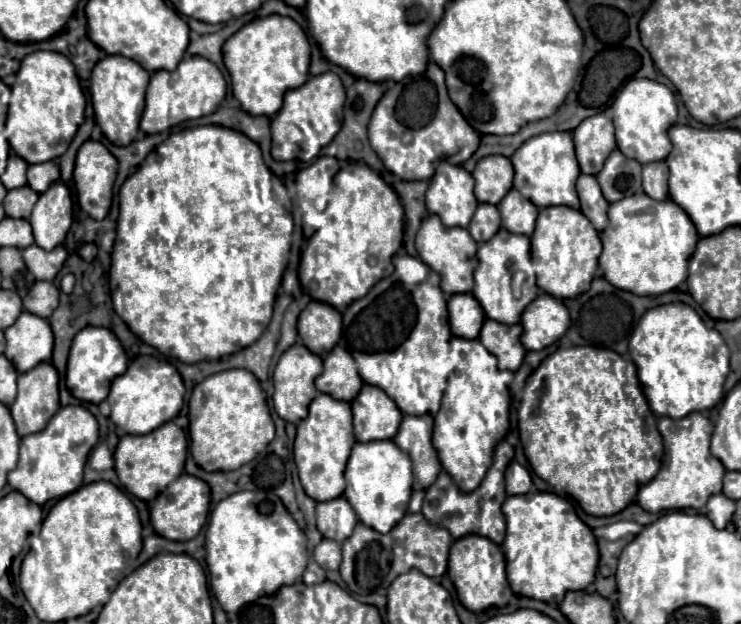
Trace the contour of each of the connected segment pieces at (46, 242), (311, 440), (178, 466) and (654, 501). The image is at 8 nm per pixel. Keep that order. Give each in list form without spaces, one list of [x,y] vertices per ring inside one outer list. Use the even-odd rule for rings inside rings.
[[[54,182],[40,198],[32,210],[30,226],[34,230],[34,240],[40,248],[56,248],[64,244],[74,222],[73,196],[64,182]]]
[[[318,394],[310,404],[310,414],[298,424],[294,440],[294,462],[304,492],[316,502],[334,500],[344,492],[344,470],[352,446],[352,410],[348,402],[334,400],[330,394]]]
[[[166,422],[150,434],[132,436],[126,434],[120,438],[116,452],[114,452],[114,470],[122,482],[122,486],[140,500],[154,500],[170,482],[174,482],[186,462],[188,454],[188,438],[180,426],[174,422]]]
[[[694,412],[682,420],[670,420],[670,418],[658,418],[658,430],[664,440],[664,456],[662,456],[662,468],[650,480],[644,484],[638,492],[638,504],[646,512],[662,512],[662,510],[674,510],[674,508],[702,508],[710,496],[722,492],[722,476],[724,466],[722,462],[710,454],[710,432],[712,424],[706,416],[700,412]]]

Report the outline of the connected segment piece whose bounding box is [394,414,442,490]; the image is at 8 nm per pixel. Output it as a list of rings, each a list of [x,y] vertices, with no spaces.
[[[430,414],[404,416],[394,438],[394,444],[404,450],[412,462],[414,484],[418,490],[426,490],[442,470],[436,450],[432,446],[432,424],[434,420]]]

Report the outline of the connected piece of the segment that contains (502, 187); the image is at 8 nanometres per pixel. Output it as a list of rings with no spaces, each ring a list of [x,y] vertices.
[[[486,156],[476,164],[472,176],[476,180],[474,194],[478,202],[498,204],[512,188],[514,168],[506,156]]]

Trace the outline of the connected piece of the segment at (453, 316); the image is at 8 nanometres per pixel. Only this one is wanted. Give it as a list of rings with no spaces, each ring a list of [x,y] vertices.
[[[458,294],[452,296],[448,302],[448,318],[450,330],[454,336],[474,340],[486,320],[482,306],[474,300],[472,294]]]

